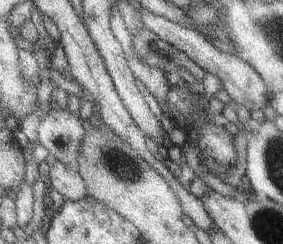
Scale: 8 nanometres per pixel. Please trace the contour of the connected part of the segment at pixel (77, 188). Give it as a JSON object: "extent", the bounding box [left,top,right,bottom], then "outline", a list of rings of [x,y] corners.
{"extent":[47,160,90,201],"outline":[[[59,160],[52,166],[47,182],[63,194],[66,201],[83,200],[90,195],[87,182],[81,172]]]}

